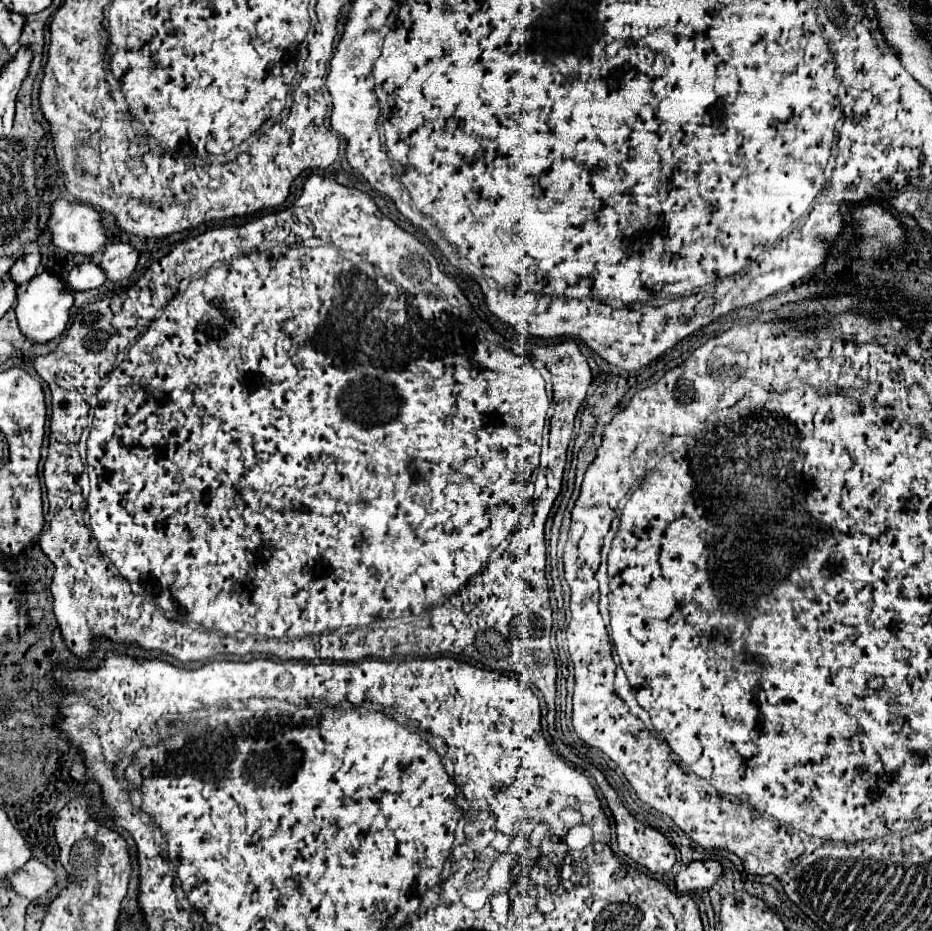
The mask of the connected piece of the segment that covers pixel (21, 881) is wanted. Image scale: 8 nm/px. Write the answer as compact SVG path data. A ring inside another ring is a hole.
M33 857L9 879L9 887L27 899L45 895L53 885L55 885L55 873Z

